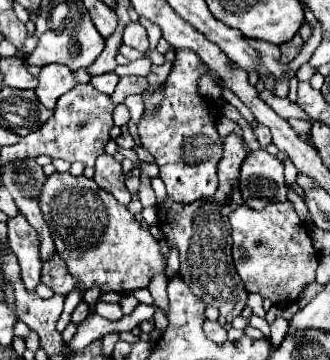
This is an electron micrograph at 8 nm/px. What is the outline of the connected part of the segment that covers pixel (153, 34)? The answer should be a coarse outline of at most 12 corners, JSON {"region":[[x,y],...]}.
{"region":[[144,17],[139,22],[146,28],[149,50],[156,48],[162,37],[159,26]]}

